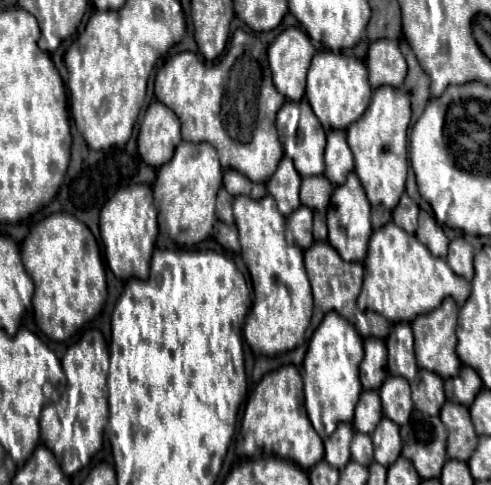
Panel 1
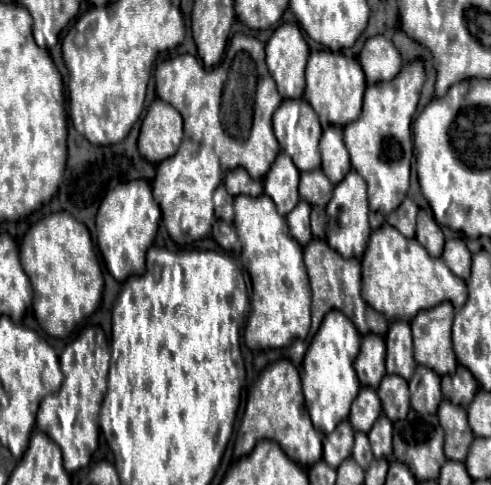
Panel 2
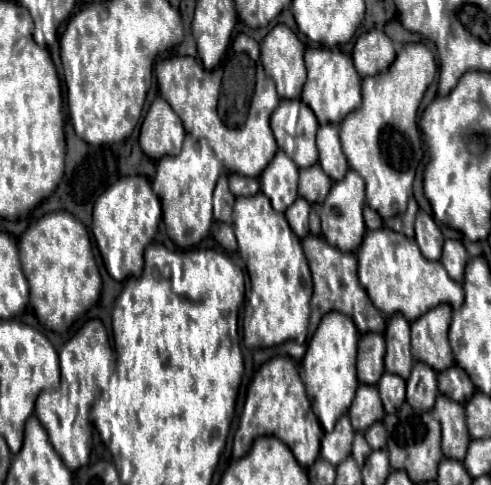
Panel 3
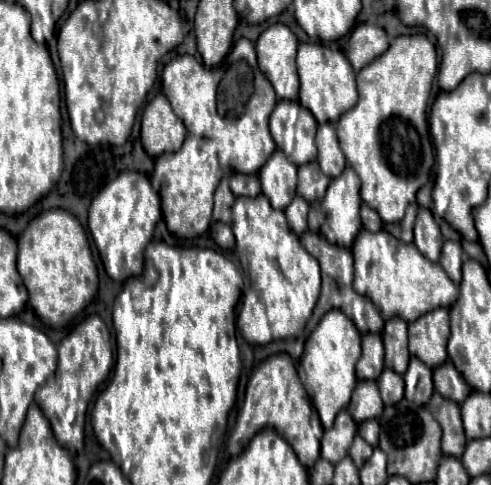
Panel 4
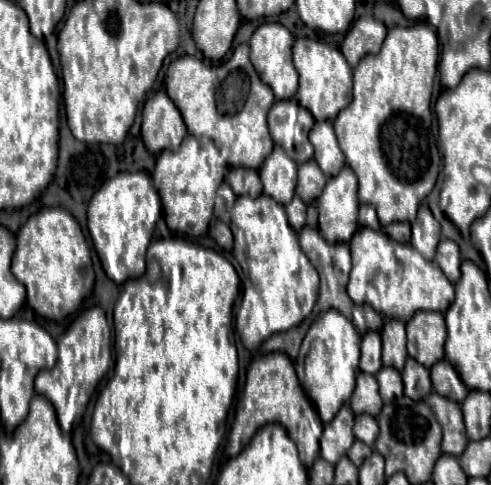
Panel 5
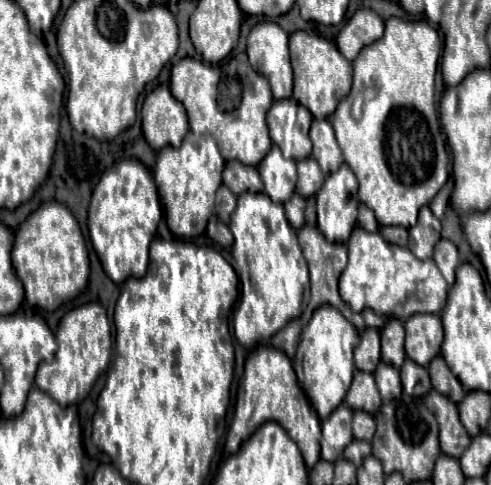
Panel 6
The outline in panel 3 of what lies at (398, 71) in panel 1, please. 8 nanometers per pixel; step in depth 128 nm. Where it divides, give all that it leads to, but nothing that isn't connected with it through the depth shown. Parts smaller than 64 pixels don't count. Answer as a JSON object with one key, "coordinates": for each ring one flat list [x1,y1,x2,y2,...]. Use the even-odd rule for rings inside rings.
{"coordinates":[[372,28,366,34,358,36,352,50,354,66,362,78,388,68,394,56,396,56,396,50,392,40,378,28]]}

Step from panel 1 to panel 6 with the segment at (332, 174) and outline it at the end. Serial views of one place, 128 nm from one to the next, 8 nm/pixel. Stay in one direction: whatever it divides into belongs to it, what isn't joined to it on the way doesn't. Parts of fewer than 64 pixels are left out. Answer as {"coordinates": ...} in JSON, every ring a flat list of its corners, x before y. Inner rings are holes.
{"coordinates":[[314,120,310,128,310,140,314,144,312,158,320,164,322,172,336,172,336,168,342,164,342,152,338,148,332,124,328,120]]}

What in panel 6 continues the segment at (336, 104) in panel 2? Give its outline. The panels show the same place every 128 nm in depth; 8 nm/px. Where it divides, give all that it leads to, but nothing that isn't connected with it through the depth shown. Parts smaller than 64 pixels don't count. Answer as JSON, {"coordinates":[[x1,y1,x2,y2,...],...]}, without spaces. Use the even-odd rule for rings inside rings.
{"coordinates":[[298,30,290,34,290,56,294,68,294,94,292,98,306,106,314,118,328,118,336,104,350,92,352,86,352,62,344,60,336,44,328,42,318,34]]}

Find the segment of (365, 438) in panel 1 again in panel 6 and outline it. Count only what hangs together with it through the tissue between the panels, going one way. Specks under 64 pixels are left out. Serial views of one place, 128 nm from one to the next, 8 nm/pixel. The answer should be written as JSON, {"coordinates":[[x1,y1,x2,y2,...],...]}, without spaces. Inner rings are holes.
{"coordinates":[[352,440,344,450,344,458,350,460,354,466,360,466,368,454,370,454,370,442,366,440]]}

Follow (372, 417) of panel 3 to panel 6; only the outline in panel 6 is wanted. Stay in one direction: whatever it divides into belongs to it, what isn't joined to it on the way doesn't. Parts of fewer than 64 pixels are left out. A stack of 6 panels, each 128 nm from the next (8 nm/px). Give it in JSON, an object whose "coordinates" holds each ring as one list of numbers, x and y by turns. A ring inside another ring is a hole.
{"coordinates":[[360,370,354,372,352,386,350,386,348,394,346,394,346,404,352,410,360,408,360,410,370,412,370,414,378,412,378,408,380,408,380,394,378,394,374,376,370,372,360,372]]}

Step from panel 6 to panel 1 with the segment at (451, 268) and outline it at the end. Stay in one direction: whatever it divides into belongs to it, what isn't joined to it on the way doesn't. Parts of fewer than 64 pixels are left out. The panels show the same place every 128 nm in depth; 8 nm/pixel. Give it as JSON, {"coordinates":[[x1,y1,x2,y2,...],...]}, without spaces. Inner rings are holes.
{"coordinates":[[454,238,448,246,448,256,446,262,448,266,462,278,466,278,468,282,474,276,474,266,472,266,472,258,474,258,474,248,464,240,464,238]]}

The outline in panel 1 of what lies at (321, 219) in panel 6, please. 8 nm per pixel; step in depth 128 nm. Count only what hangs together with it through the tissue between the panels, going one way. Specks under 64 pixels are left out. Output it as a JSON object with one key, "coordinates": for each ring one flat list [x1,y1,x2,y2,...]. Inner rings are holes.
{"coordinates":[[354,172,348,174,348,180,336,188,328,206,328,242,340,252,340,256,348,262,362,262,366,256,368,240,372,234,370,226,370,202,366,192]]}

